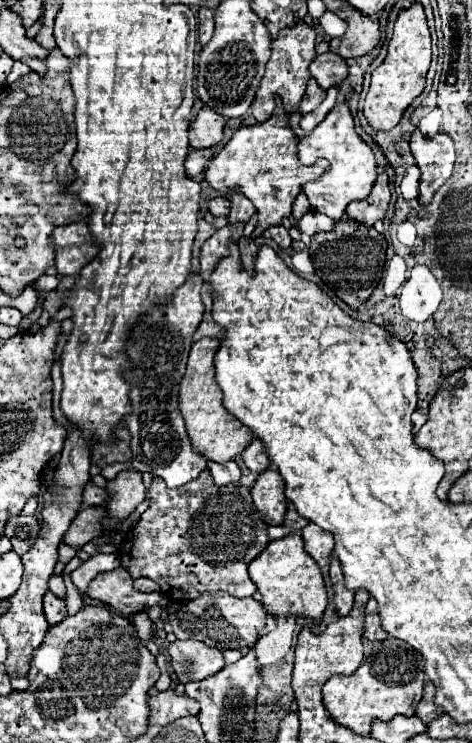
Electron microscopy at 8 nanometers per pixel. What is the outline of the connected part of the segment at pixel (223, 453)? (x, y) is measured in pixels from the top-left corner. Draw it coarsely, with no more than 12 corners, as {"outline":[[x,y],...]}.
{"outline":[[220,338],[192,344],[180,410],[192,446],[228,462],[252,430],[222,406]]}

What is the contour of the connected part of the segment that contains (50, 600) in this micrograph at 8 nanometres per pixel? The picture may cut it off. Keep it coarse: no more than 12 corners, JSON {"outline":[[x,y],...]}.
{"outline":[[46,592],[44,614],[50,626],[68,616],[64,600]]}

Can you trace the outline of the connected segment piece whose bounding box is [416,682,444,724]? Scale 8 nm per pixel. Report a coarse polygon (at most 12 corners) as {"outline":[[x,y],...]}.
{"outline":[[434,684],[424,688],[416,716],[430,724],[444,710],[434,702]]}

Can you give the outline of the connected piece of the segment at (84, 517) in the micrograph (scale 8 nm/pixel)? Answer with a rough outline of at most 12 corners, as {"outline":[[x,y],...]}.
{"outline":[[90,506],[78,512],[64,534],[76,550],[100,536],[106,510]]}

